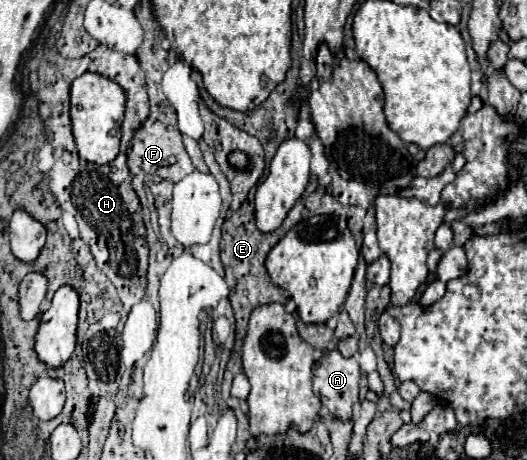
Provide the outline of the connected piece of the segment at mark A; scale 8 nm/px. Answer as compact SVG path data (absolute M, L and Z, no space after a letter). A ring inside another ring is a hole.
M336 349L328 351L324 359L316 363L314 381L314 391L318 391L322 405L326 405L336 419L350 421L352 407L358 401L358 361L354 357L342 357Z

